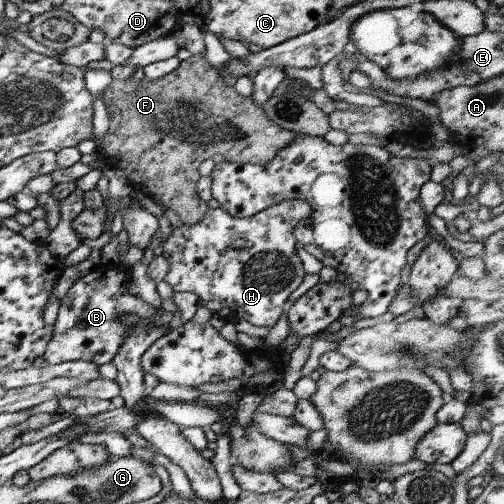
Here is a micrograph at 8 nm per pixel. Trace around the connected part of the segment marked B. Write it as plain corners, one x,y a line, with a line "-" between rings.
118,262
99,263
93,270
87,272
84,276
79,277
71,288
65,293
60,300
58,312
54,323
52,324
52,337
46,344
42,358
48,365
58,365
65,361
89,361
100,364
107,364
117,354
123,339
130,334
132,328
122,323
122,317
131,315
140,321
152,321
155,328
162,327
167,332
169,322
171,322
172,313
167,310
159,310
152,305
144,303
143,300
129,294
129,277
130,269
124,264

